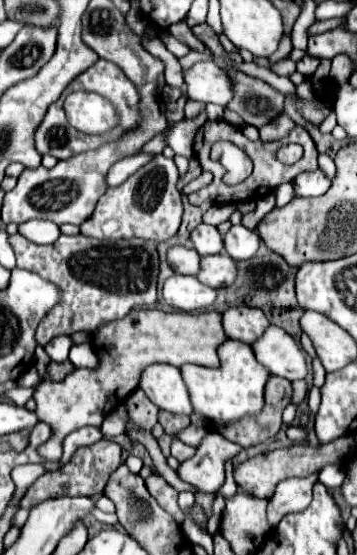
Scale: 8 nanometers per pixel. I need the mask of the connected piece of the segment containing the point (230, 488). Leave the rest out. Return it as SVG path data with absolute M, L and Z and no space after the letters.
M232 459L227 460L227 463L225 463L225 475L226 480L223 487L219 490L219 494L227 498L237 492L237 484L233 477Z

